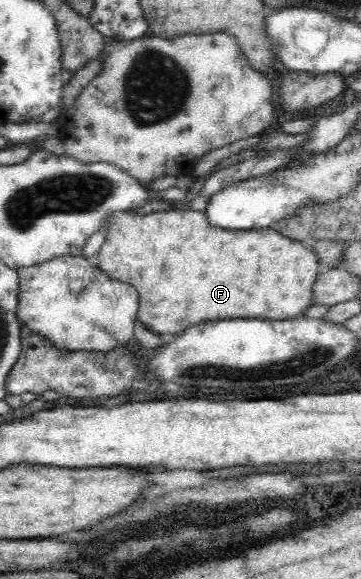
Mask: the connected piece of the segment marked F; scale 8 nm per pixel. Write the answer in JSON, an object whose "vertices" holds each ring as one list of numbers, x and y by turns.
{"vertices":[[165,210,165,213,151,213,151,215,131,215,121,213,121,217,109,217,107,223,111,223,105,245,99,253,99,268,111,278,119,280,120,283,131,285,139,293,139,305,136,317,156,334,169,334,171,331,183,331,187,323,205,323,215,319,271,319,273,321,286,320,302,316,314,303,313,284,316,282,319,272,319,259,311,244,297,242,275,231,274,227,263,230,227,230,219,227,210,227,205,217,205,212]]}

